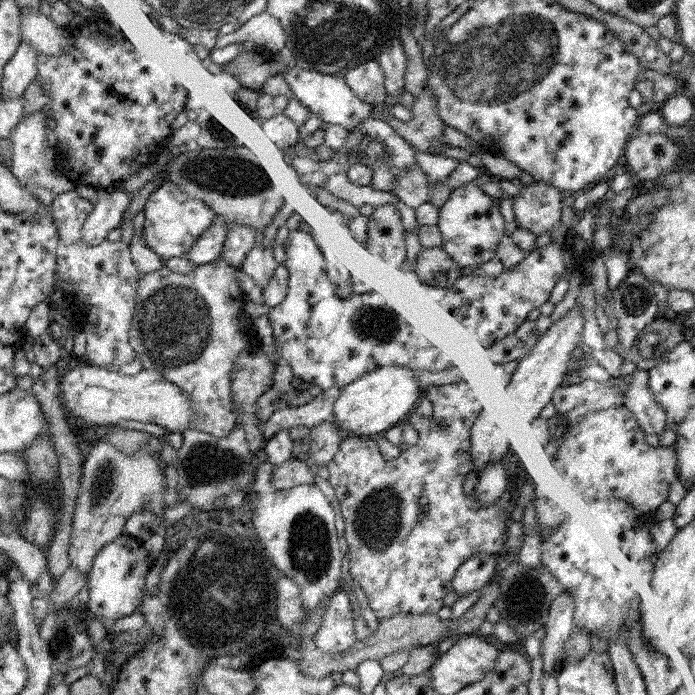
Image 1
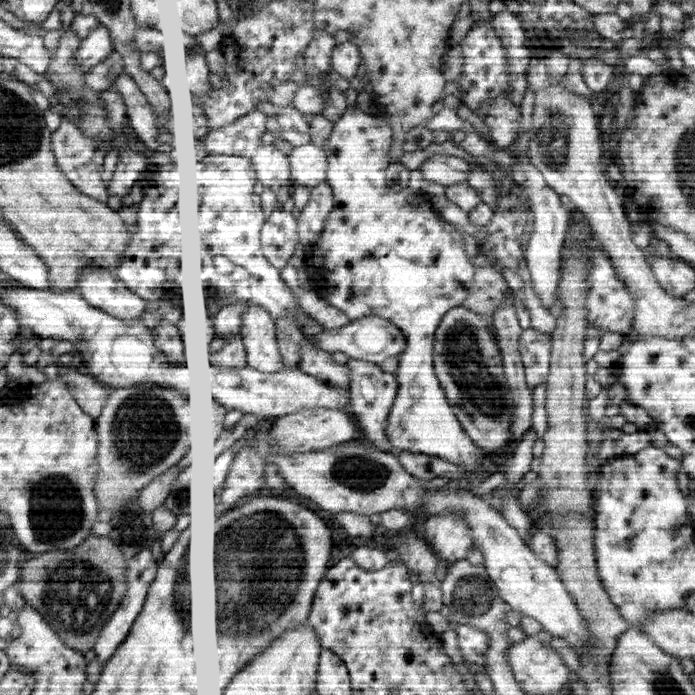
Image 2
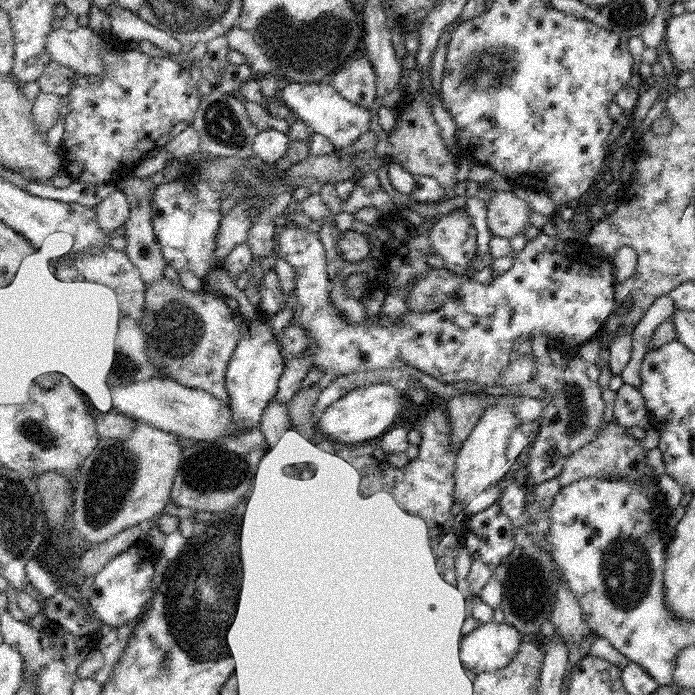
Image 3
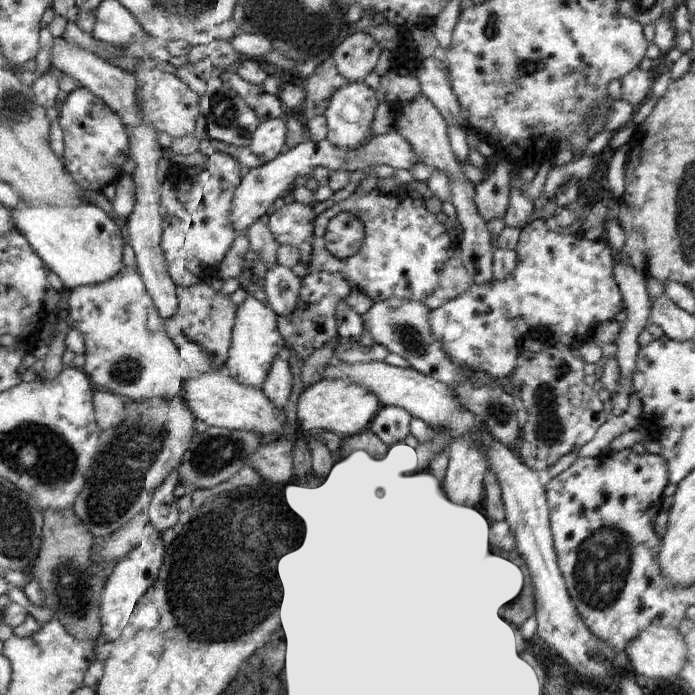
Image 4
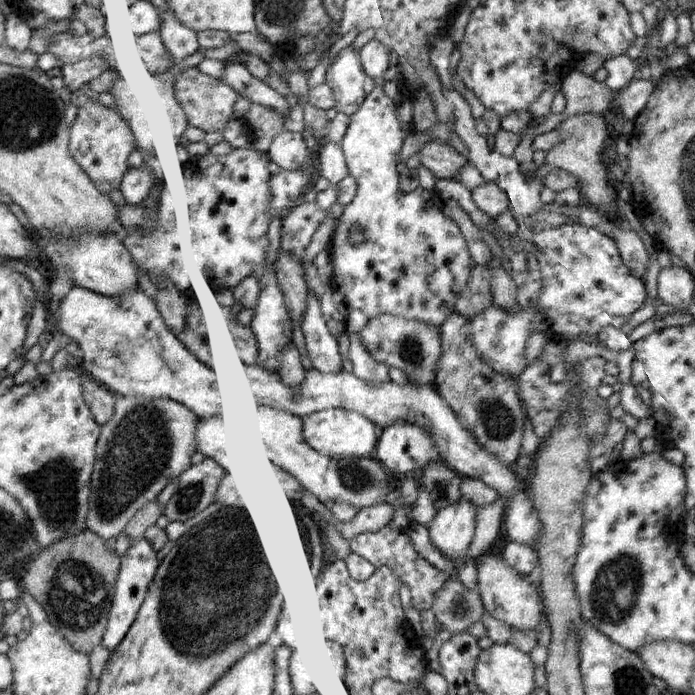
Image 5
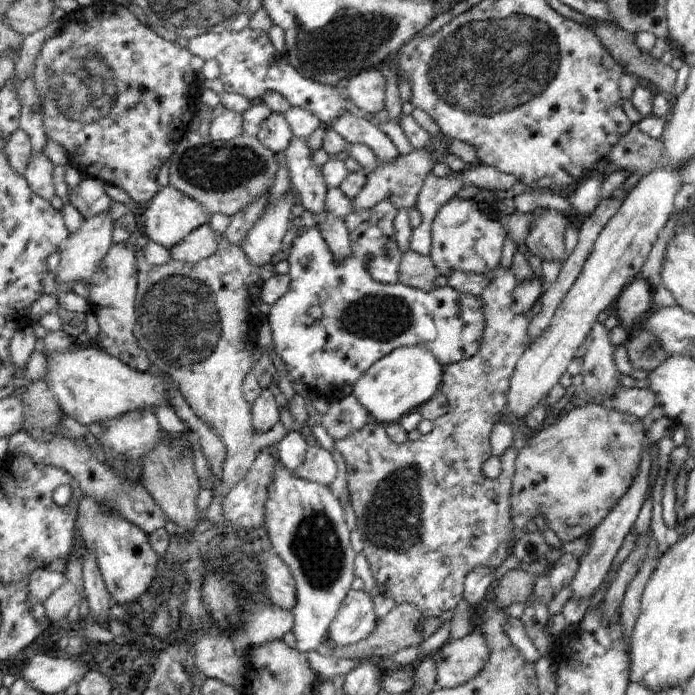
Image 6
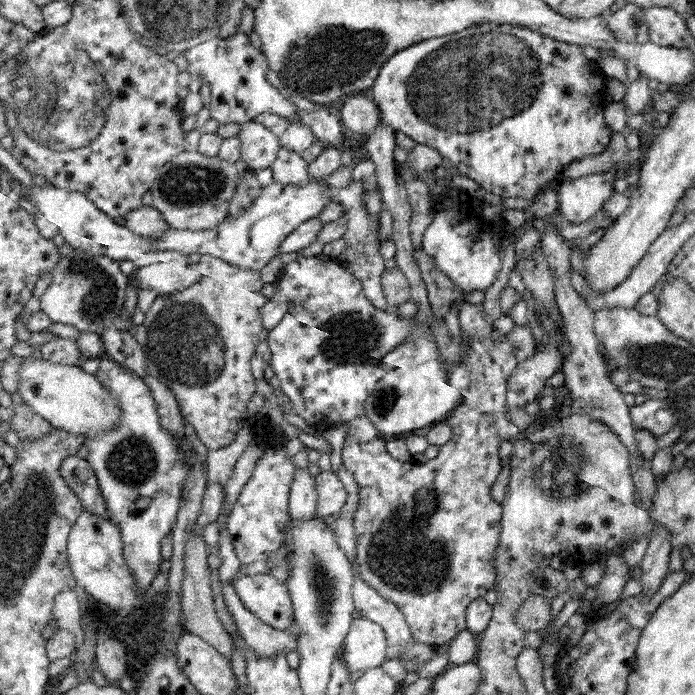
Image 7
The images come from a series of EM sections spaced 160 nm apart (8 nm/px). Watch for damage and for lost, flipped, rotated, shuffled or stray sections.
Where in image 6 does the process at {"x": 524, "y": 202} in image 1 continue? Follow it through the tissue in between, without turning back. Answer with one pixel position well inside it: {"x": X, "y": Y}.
{"x": 546, "y": 241}

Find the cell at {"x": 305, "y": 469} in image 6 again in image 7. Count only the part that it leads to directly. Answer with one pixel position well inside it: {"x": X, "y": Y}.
{"x": 331, "y": 493}

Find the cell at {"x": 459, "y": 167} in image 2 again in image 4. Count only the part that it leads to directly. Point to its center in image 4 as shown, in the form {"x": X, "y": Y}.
{"x": 261, "y": 187}

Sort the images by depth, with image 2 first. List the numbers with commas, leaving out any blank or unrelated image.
2, 5, 4, 3, 1, 6, 7

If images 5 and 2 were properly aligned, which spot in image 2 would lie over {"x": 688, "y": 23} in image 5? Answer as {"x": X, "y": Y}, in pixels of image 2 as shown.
{"x": 670, "y": 29}

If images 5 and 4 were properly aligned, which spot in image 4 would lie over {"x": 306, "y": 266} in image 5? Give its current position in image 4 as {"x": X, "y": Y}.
{"x": 283, "y": 263}

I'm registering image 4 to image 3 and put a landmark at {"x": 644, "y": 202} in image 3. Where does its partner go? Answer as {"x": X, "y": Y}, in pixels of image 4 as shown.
{"x": 645, "y": 193}

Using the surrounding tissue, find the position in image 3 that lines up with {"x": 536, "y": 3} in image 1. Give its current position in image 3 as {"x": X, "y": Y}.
{"x": 527, "y": 14}

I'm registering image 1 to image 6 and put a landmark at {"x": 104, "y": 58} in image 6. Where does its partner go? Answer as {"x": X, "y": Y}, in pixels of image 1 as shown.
{"x": 95, "y": 65}

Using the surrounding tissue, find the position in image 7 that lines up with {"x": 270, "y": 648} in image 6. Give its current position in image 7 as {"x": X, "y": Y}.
{"x": 273, "y": 675}

